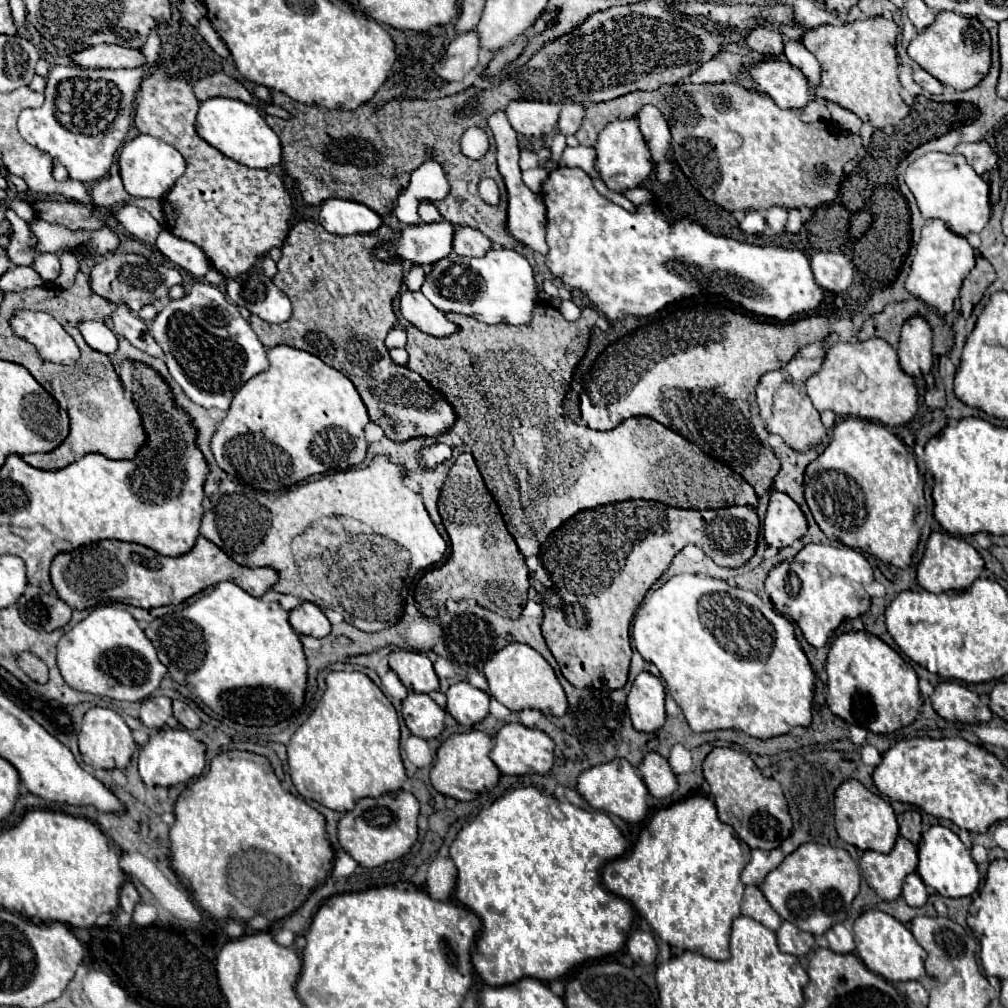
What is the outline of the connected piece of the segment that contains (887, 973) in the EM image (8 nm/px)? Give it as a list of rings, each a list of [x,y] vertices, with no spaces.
[[[868,910],[854,922],[854,942],[856,952],[862,962],[874,972],[886,978],[888,982],[908,982],[918,980],[924,974],[924,948],[914,940],[912,932],[898,922],[894,916],[880,910]]]

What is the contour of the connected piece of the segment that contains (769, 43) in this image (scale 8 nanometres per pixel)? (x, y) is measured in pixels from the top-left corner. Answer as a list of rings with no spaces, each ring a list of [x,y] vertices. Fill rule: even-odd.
[[[758,24],[754,28],[750,28],[750,32],[746,34],[746,42],[752,50],[760,52],[760,54],[768,54],[768,56],[780,56],[782,54],[782,36],[780,32],[770,26],[770,24]]]

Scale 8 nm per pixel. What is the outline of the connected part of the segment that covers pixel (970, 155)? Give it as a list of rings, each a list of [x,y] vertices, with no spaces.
[[[984,140],[980,142],[968,142],[968,144],[958,144],[956,152],[966,156],[966,160],[972,164],[972,168],[978,174],[986,174],[988,170],[992,170],[996,166],[996,154],[992,150],[992,146]]]

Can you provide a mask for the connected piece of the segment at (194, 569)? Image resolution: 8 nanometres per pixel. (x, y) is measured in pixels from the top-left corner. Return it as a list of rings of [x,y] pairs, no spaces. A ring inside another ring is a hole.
[[[198,536],[192,552],[174,560],[164,558],[156,554],[154,550],[140,544],[132,544],[132,542],[118,542],[118,540],[94,542],[84,548],[60,552],[52,562],[50,578],[52,578],[52,586],[56,594],[68,606],[76,610],[84,610],[84,608],[96,606],[100,600],[122,602],[122,604],[140,606],[140,608],[182,604],[194,594],[224,580],[230,580],[238,584],[240,588],[244,588],[248,594],[260,598],[264,592],[272,588],[272,584],[278,580],[278,574],[272,568],[240,566],[232,558],[228,558],[216,544],[212,544],[204,536]],[[114,566],[120,566],[122,572],[120,570],[116,572]],[[106,572],[110,572],[110,580],[104,580]]]

